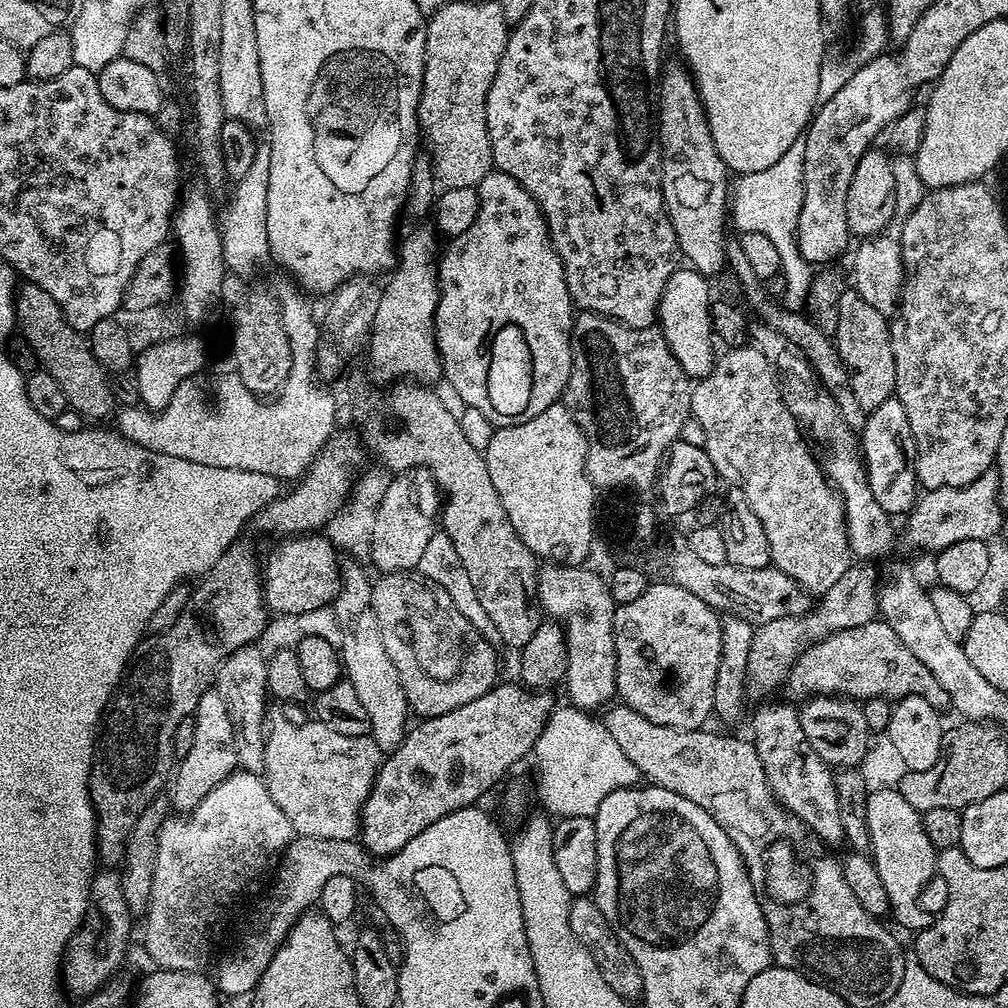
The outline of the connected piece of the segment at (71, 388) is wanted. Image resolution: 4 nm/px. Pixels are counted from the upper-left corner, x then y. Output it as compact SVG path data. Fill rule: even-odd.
M27 282L19 285L16 293L16 323L19 335L33 348L39 367L48 372L58 386L62 386L62 394L66 394L71 411L80 412L92 422L103 421L100 420L103 416L111 417L117 411L118 401L110 380L108 384L109 373L94 358L87 335L74 330L74 326L66 322L58 302L54 302L54 298L50 298L42 286Z

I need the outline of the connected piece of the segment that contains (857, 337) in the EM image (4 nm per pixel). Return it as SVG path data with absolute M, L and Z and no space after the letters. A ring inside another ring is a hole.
M845 290L842 298L838 298L835 314L834 341L849 376L849 388L858 398L859 405L870 413L882 406L882 402L893 399L896 390L896 363L889 317L874 310L874 306L869 306L854 290Z

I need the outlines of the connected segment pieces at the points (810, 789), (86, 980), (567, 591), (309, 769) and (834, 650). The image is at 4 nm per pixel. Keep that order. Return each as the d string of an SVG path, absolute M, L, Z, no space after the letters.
M795 703L792 704L764 704L752 716L752 733L750 739L756 745L758 758L762 758L762 770L766 770L766 778L770 790L776 796L776 801L787 812L794 814L810 829L819 840L829 846L835 846L844 840L844 827L842 826L842 810L838 806L838 794L836 793L836 777L833 769L814 754L814 746L806 738L802 730L800 714Z
M116 870L100 871L93 875L92 889L88 892L88 915L64 949L62 984L69 993L72 991L79 998L91 996L121 971L120 963L132 940L134 917L123 894L121 873Z
M549 563L539 569L536 594L541 609L564 630L568 665L563 683L568 684L571 707L592 714L597 711L595 708L611 705L618 696L612 625L618 605L611 596L609 581L591 572L588 566Z
M272 710L267 713L264 729L264 771L262 779L270 790L270 798L274 798L274 802L278 802L278 810L282 810L282 814L286 814L286 818L290 818L290 826L297 837L309 836L315 840L356 840L360 831L360 812L364 808L366 798L374 786L376 773L380 771L381 763L382 753L380 747L374 743L371 735L338 734L335 730L330 730L330 726L326 726L322 721L315 718L309 719L306 724L295 724L294 722L286 722L283 711L276 710L275 712L275 710Z
M880 618L871 620L869 624L835 632L824 640L809 644L790 670L786 681L787 688L790 695L800 696L799 698L811 698L819 694L848 697L863 702L882 696L885 700L895 702L903 700L905 696L917 696L926 698L926 702L930 702L930 706L938 710L949 707L948 695L946 690L942 690L942 686L938 686L938 678L934 678L934 674L930 674L930 670L926 670L926 666L922 666L922 662L918 662L918 658L914 658L914 654L906 650L906 646L902 646L902 638L898 638L898 634L894 634L894 630L890 630L890 626Z

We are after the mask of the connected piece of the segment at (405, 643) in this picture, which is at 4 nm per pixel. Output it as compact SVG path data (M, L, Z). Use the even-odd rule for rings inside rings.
M416 570L390 572L379 577L372 586L374 618L378 618L382 630L382 642L408 699L408 707L417 717L441 716L466 702L474 702L498 683L500 660L496 657L497 645L488 641L462 616L454 606L450 594L438 583L432 582Z

